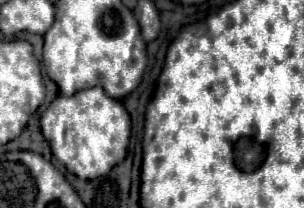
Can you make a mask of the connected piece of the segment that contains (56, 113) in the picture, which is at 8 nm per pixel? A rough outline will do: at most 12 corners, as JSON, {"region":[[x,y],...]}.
{"region":[[100,86],[56,96],[40,118],[78,178],[126,156],[130,116]]}

